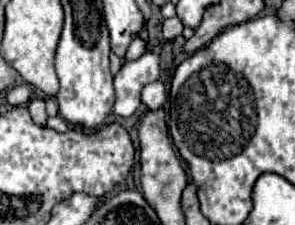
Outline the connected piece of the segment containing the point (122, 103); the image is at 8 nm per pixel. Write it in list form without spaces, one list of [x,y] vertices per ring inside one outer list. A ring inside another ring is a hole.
[[[148,51],[136,61],[124,61],[122,69],[114,77],[116,89],[114,115],[118,117],[134,115],[136,109],[142,105],[140,101],[142,87],[158,79],[160,79],[160,55]]]

